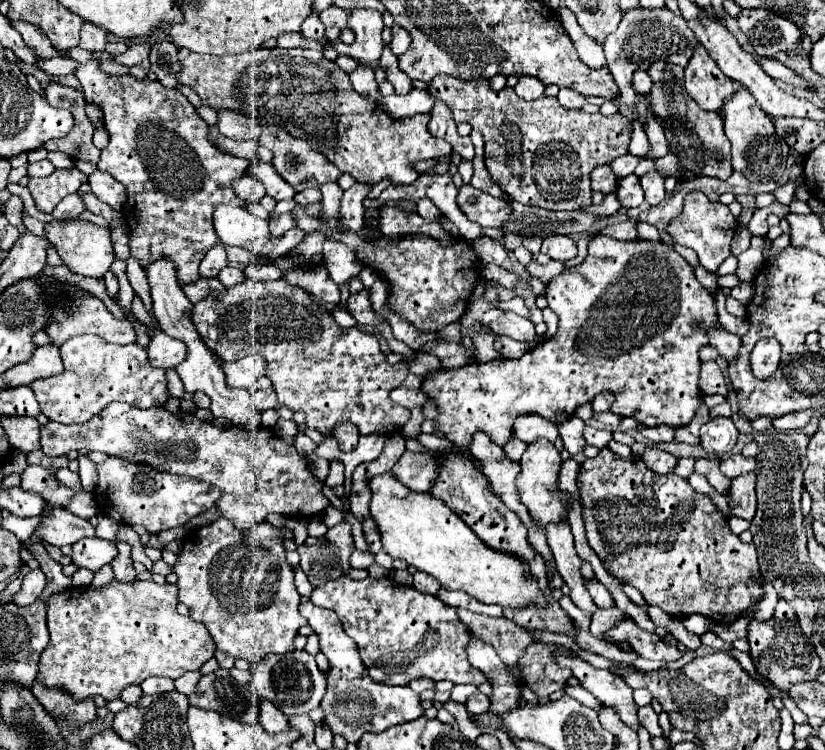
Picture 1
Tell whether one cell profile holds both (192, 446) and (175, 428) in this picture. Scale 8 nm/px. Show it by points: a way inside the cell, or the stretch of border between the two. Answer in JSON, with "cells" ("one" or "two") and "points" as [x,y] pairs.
{"cells":"one","points":[[185,437]]}

